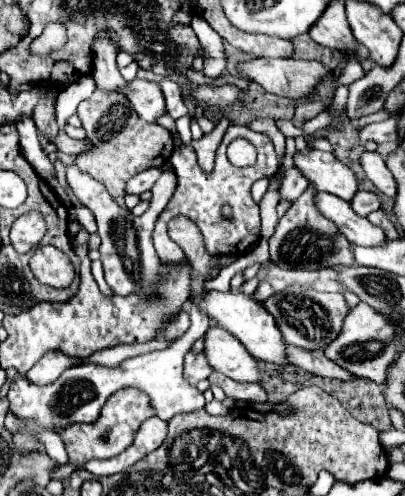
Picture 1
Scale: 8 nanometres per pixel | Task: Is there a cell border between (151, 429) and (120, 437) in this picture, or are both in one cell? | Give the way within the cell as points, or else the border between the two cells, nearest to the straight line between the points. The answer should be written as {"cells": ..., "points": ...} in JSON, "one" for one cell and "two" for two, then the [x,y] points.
{"cells":"two","points":[[84,467],[90,460],[113,458],[120,452],[123,452],[128,446],[132,445],[136,432],[140,429],[142,422],[148,418],[155,417]]}

